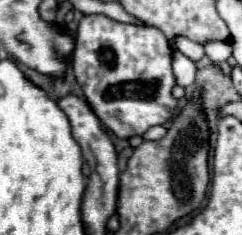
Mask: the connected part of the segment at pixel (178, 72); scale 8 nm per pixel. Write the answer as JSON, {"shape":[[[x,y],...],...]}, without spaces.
{"shape":[[[175,51],[173,53],[173,73],[177,77],[177,85],[181,87],[189,87],[193,81],[195,81],[195,73],[197,73],[197,67],[191,59],[187,59],[183,53]]]}

